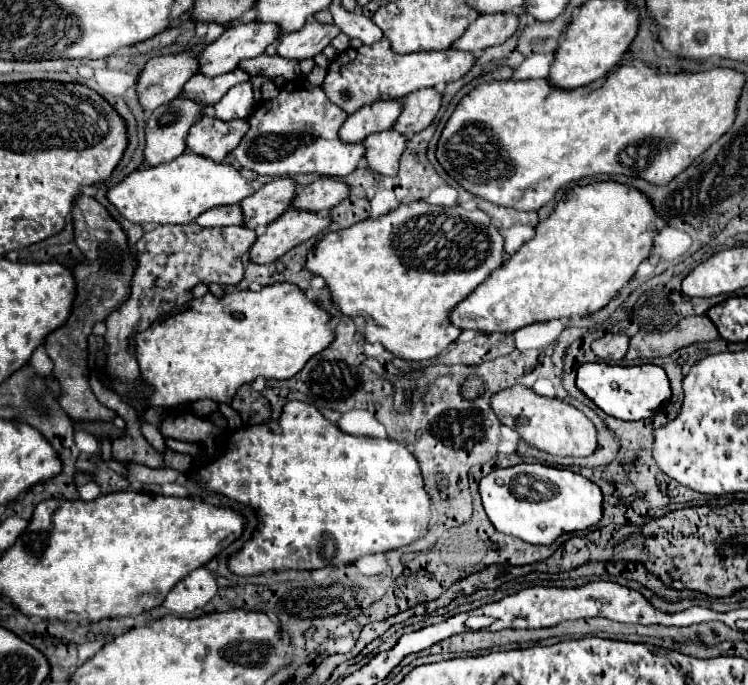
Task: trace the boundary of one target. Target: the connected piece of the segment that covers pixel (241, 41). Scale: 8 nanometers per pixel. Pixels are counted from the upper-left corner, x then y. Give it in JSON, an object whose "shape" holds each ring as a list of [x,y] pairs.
{"shape":[[[249,22],[229,28],[197,54],[199,72],[203,76],[219,76],[233,72],[239,60],[263,54],[267,44],[273,44],[277,36],[279,30],[275,24]]]}

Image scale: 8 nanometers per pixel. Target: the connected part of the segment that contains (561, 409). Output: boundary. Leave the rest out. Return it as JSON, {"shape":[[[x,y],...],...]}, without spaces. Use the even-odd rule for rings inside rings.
{"shape":[[[511,386],[495,392],[489,400],[491,410],[501,424],[513,428],[529,446],[553,456],[589,456],[597,448],[597,434],[591,420],[571,404],[535,394],[525,386]]]}

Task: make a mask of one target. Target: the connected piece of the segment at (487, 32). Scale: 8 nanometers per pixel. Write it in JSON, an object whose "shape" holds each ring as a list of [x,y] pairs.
{"shape":[[[495,14],[495,16],[479,16],[469,28],[451,44],[455,50],[479,54],[489,46],[503,44],[515,30],[519,22],[515,14]]]}

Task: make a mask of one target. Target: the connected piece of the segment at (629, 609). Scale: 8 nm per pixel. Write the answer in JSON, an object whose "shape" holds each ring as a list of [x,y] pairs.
{"shape":[[[589,582],[581,588],[547,588],[547,586],[535,586],[535,588],[525,588],[517,594],[505,596],[499,602],[485,604],[473,610],[477,616],[491,616],[493,624],[487,628],[491,632],[503,630],[503,628],[513,628],[513,630],[527,630],[527,628],[549,628],[557,626],[563,620],[579,620],[579,618],[593,618],[593,616],[603,616],[615,622],[625,622],[625,624],[661,624],[661,626],[691,626],[691,624],[701,624],[701,622],[711,622],[719,620],[719,612],[713,612],[709,608],[699,608],[693,606],[689,610],[683,610],[679,614],[663,614],[635,590],[619,586],[615,582]]]}

